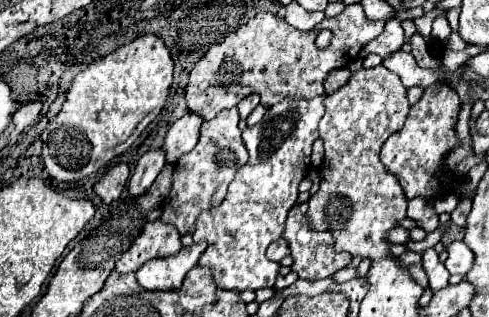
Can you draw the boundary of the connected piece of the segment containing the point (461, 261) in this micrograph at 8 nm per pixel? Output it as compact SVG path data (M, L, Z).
M454 241L448 245L448 259L444 265L450 273L466 275L472 269L472 251L468 249L466 243Z

